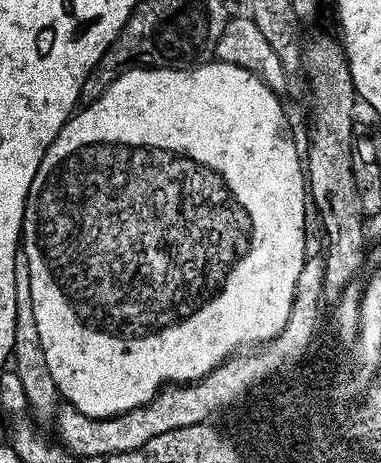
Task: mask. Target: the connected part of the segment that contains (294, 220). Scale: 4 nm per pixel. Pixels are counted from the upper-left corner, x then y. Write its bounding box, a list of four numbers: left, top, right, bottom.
[21,59,307,417]

